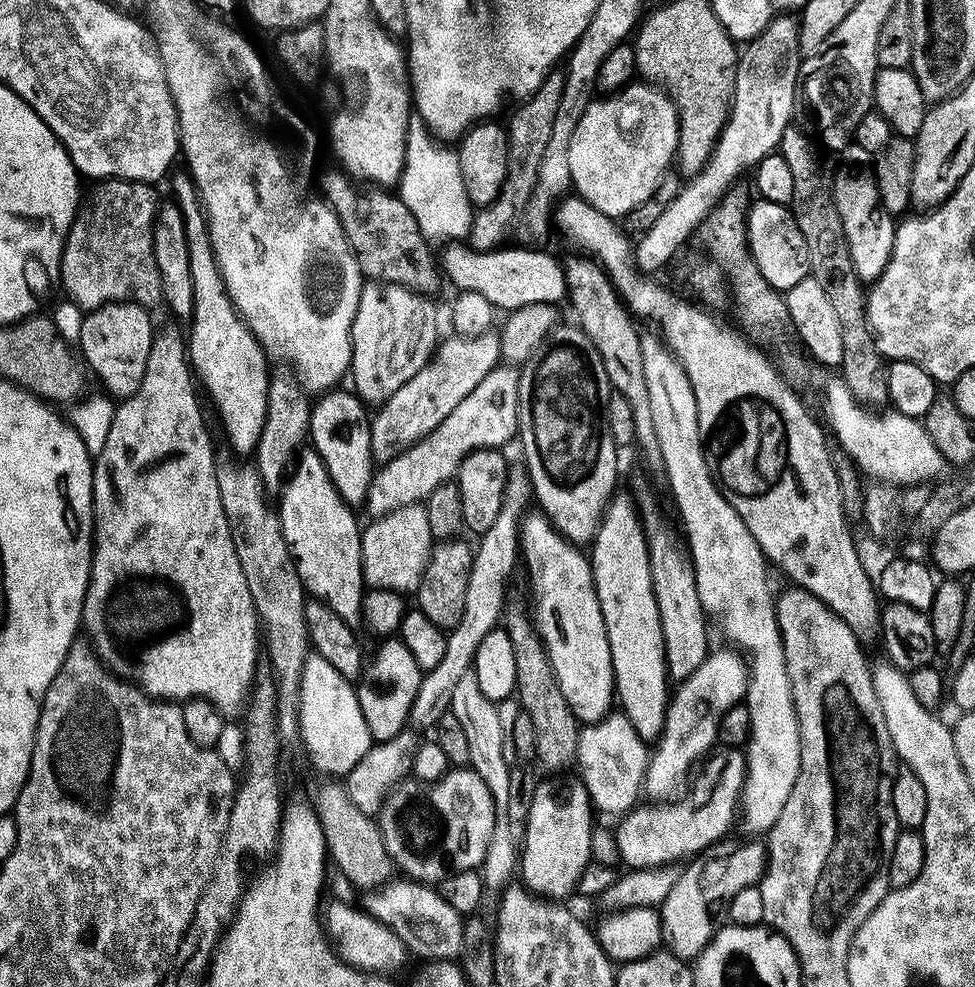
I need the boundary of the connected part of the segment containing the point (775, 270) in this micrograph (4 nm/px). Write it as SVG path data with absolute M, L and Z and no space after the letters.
M757 199L748 210L748 253L754 258L762 278L781 294L787 292L808 275L806 242L802 242L802 230L792 216L791 207Z

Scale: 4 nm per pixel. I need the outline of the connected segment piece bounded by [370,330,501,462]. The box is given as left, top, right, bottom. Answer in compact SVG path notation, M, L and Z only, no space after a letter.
M495 331L483 332L481 336L465 338L453 335L432 353L432 359L403 384L388 400L379 405L380 412L371 417L372 458L387 462L407 451L420 440L431 435L452 410L491 370L501 363L500 338Z

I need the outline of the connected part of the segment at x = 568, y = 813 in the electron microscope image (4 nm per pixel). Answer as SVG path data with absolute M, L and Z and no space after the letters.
M544 778L538 783L526 822L522 851L518 856L518 876L533 896L548 902L564 902L582 880L589 867L590 834L594 827L594 805L579 778Z

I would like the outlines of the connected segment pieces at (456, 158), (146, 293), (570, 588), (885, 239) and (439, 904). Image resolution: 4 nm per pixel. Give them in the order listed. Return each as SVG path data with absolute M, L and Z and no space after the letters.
M412 113L408 118L403 173L396 190L428 241L464 240L473 228L476 208L466 192L459 153L438 143L419 113Z
M102 180L91 185L64 243L59 287L69 301L91 310L103 304L140 304L151 309L161 303L162 282L154 262L152 226L158 199L151 183L142 180Z
M532 515L523 517L519 546L532 579L530 616L562 690L562 698L566 698L581 725L598 724L613 711L616 683L592 566L589 557L585 553L583 556L577 545L565 540L547 516Z
M853 142L844 149L842 159L845 164L835 169L832 178L834 202L838 206L838 218L842 218L842 230L846 230L850 262L854 262L861 282L871 282L880 277L882 270L886 270L886 262L890 262L898 224L882 206L878 182L866 150Z
M400 878L382 888L367 893L363 907L369 916L382 922L404 943L413 957L421 956L421 961L455 961L462 950L462 930L465 917L460 915L446 898L440 896L435 887L418 884L414 880Z

